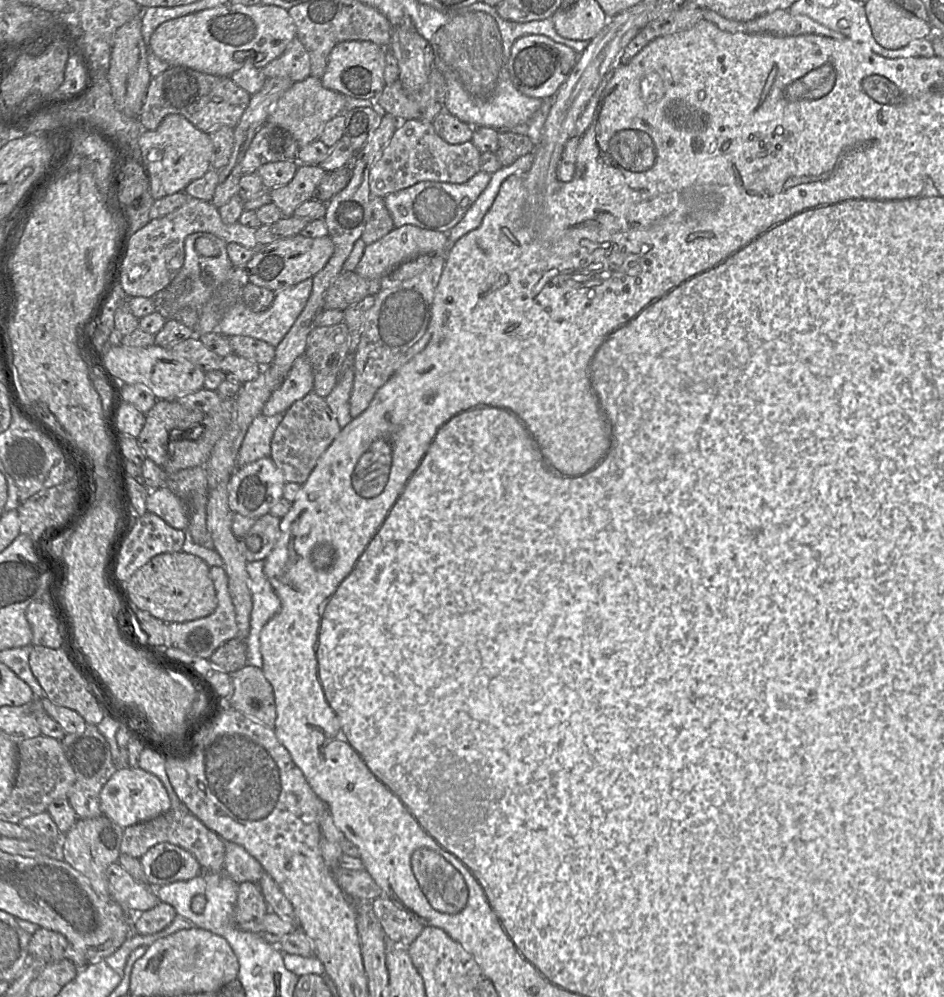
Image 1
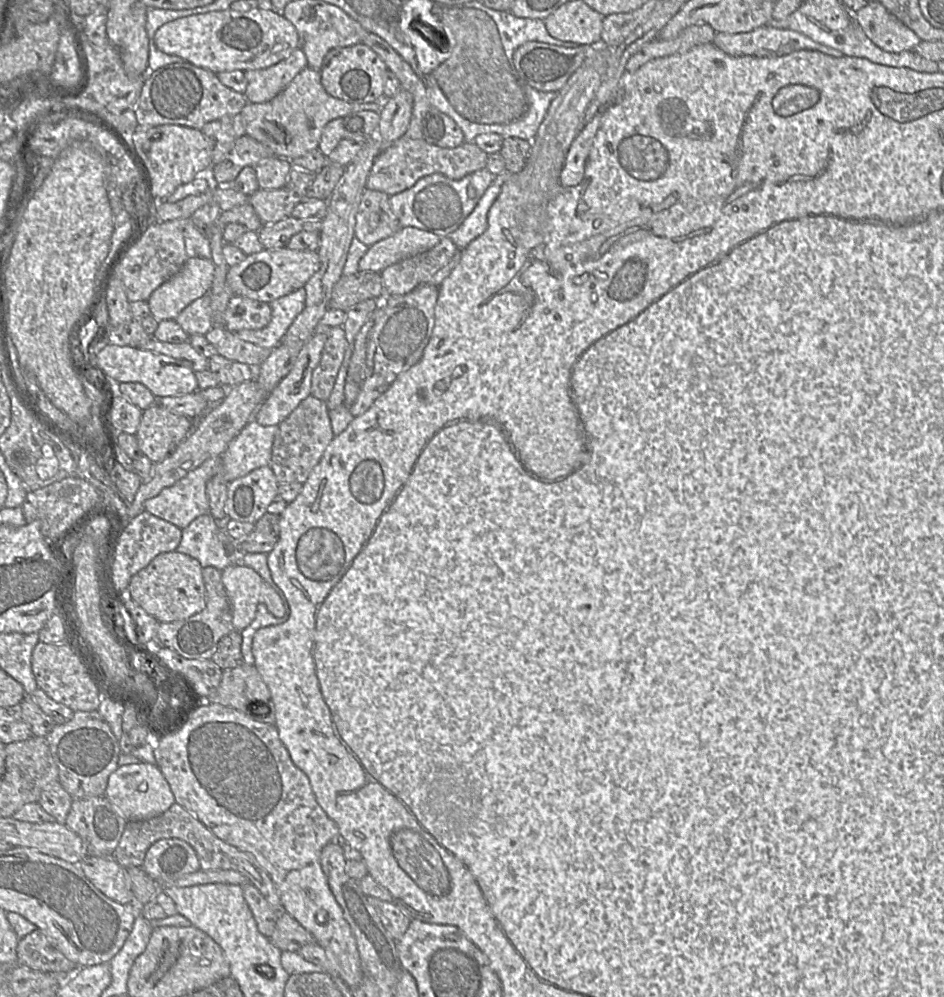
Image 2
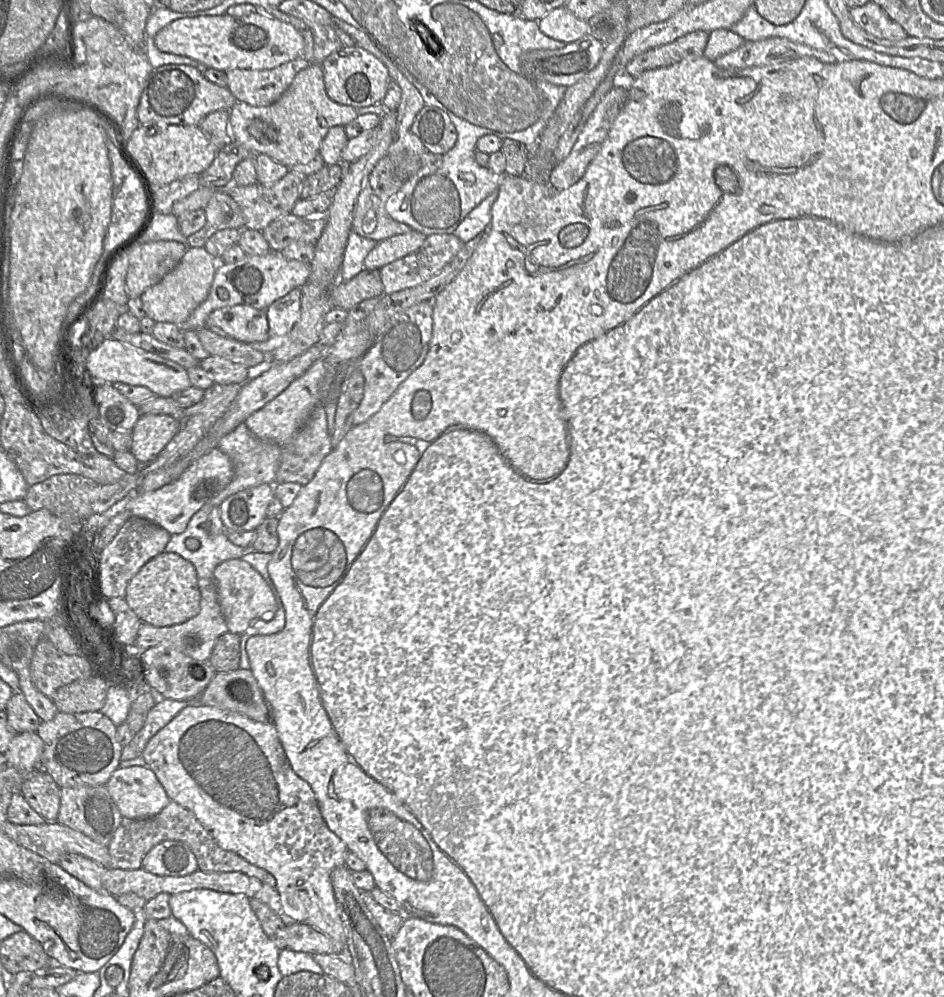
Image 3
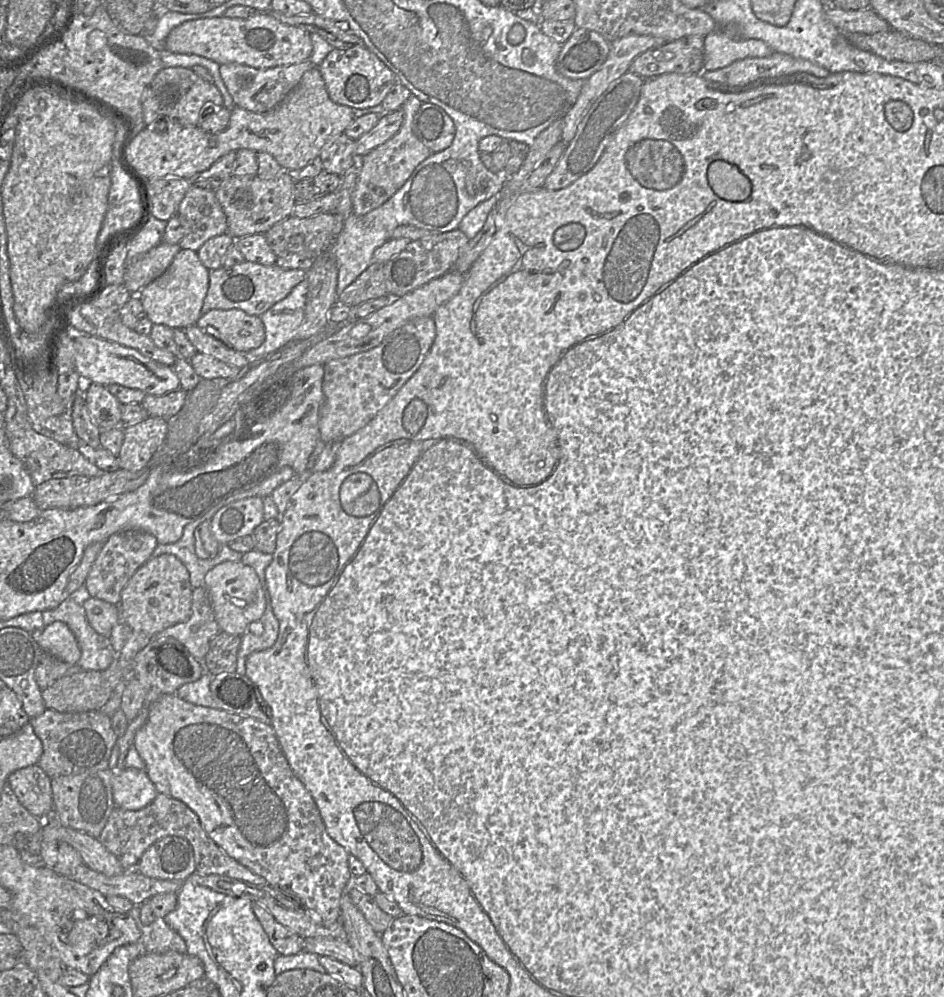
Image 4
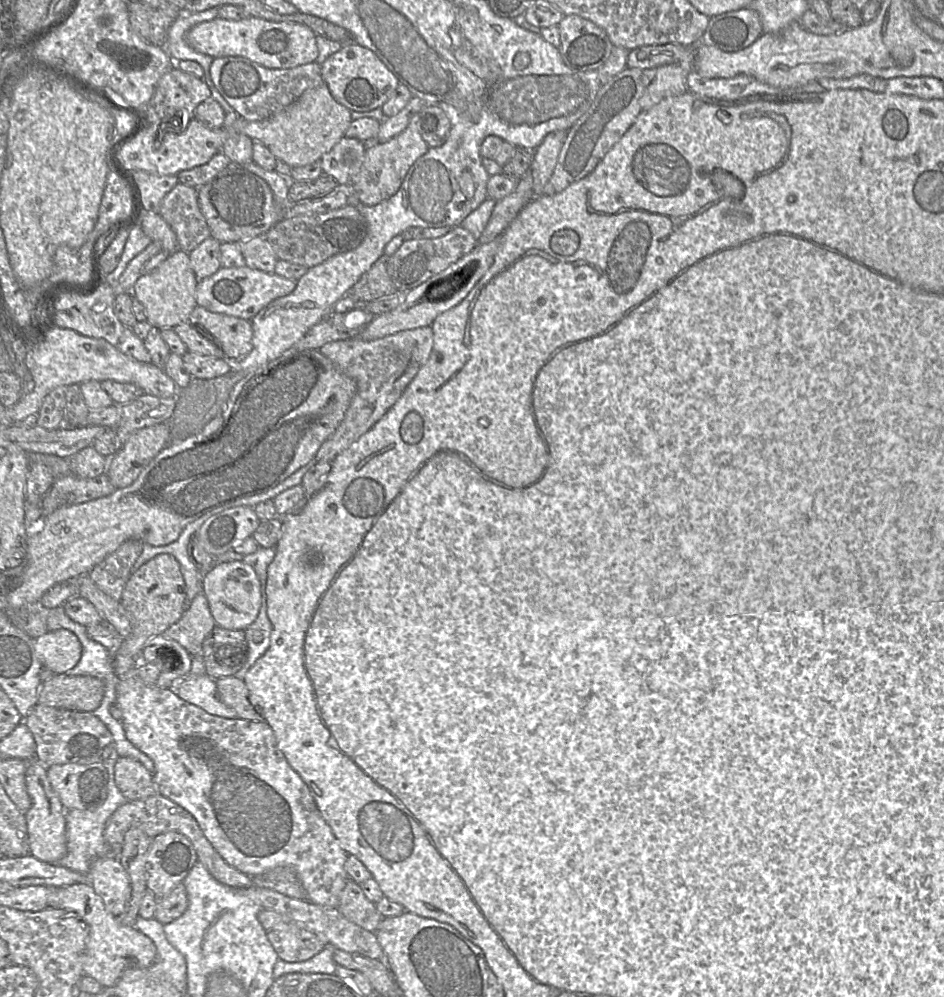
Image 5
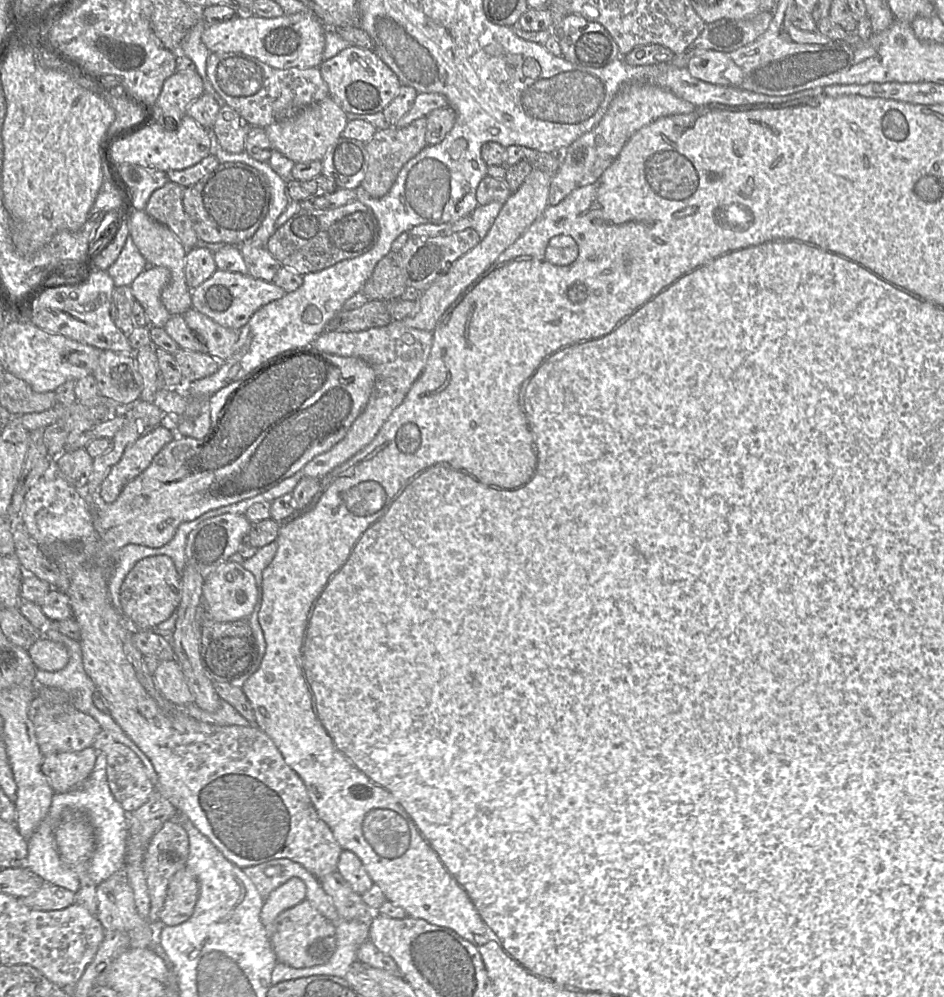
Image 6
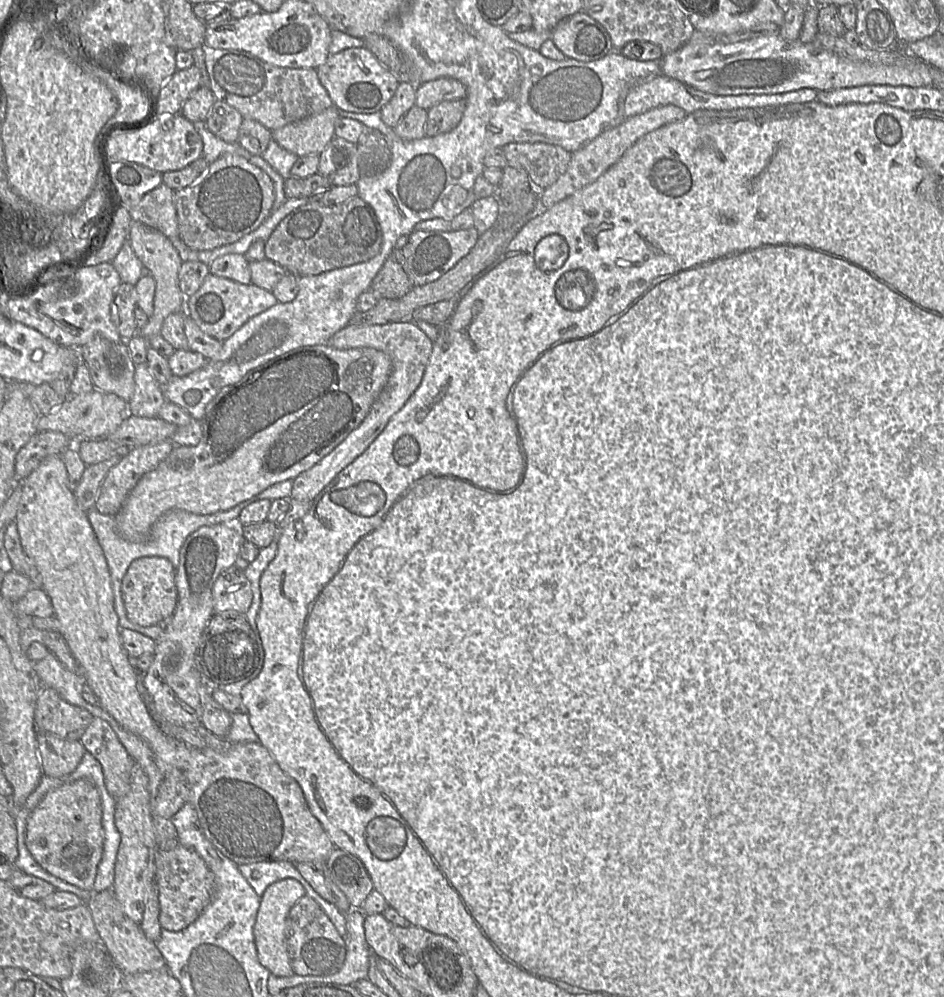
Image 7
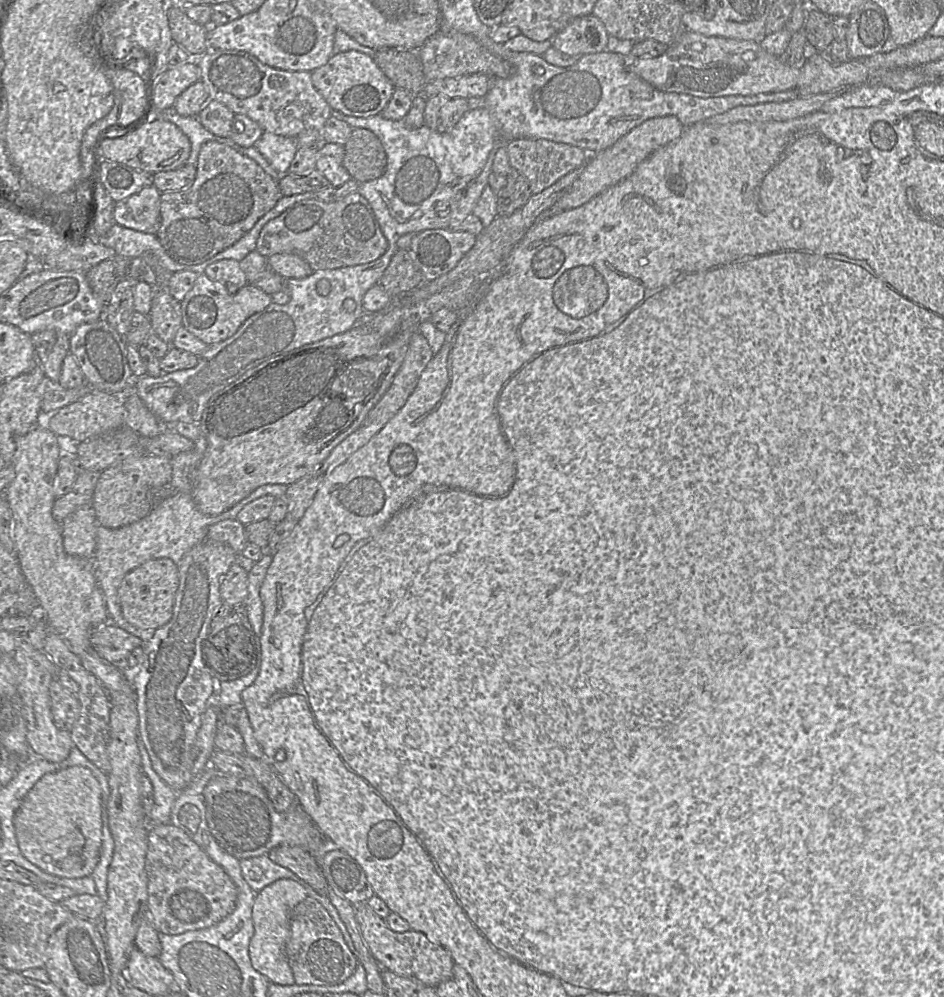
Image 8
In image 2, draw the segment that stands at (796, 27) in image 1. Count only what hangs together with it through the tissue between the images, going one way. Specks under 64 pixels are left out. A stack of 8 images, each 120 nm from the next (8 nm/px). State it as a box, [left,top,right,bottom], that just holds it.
[715,25,842,58]

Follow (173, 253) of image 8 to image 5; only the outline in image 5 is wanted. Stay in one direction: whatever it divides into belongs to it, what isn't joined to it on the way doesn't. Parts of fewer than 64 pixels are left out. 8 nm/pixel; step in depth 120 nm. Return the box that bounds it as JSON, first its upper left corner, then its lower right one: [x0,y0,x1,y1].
[197,163,285,243]

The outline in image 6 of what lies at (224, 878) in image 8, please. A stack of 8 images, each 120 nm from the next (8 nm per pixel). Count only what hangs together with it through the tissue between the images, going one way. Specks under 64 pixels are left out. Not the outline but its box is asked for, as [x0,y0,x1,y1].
[158,869,199,926]

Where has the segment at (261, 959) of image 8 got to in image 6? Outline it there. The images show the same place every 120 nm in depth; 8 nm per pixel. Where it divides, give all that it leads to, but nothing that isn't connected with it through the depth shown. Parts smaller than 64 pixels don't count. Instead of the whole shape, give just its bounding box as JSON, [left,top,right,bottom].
[260,877,306,931]

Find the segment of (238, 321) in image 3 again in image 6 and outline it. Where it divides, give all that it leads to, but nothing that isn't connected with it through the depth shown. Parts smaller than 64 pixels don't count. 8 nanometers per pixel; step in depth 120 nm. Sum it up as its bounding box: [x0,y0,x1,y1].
[183,307,239,362]

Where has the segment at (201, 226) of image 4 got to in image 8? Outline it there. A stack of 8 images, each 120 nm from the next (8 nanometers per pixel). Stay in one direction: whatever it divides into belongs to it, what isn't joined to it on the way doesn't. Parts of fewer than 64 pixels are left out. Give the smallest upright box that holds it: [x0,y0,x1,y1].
[114,185,161,235]

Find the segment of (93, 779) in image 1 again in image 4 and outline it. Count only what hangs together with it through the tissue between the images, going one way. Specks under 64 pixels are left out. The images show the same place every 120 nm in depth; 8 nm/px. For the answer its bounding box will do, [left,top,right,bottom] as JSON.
[29,709,118,779]

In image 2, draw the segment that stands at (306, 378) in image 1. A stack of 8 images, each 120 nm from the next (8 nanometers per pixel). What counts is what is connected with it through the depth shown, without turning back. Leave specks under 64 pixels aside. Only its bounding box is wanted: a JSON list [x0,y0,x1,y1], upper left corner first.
[255,329,328,426]

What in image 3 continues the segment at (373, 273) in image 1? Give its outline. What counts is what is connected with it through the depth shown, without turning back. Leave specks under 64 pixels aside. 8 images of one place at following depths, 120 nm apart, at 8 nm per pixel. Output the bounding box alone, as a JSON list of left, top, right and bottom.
[364,230,426,269]

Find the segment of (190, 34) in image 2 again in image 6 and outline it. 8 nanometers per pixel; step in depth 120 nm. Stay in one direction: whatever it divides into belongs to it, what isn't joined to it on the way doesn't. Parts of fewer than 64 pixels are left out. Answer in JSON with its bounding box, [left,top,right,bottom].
[201,12,327,69]

